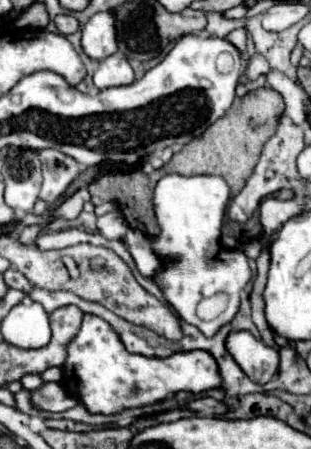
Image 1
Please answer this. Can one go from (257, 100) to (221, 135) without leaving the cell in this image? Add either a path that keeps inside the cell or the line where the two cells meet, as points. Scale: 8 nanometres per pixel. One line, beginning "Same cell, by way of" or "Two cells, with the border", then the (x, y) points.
Same cell, by way of (240, 124)

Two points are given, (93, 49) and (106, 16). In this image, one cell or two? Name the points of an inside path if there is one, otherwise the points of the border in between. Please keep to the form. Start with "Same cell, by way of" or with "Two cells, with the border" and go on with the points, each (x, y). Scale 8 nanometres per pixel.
Same cell, by way of (98, 33)

